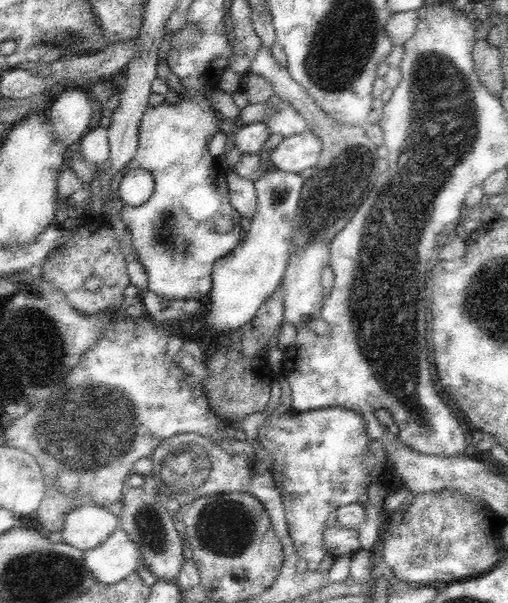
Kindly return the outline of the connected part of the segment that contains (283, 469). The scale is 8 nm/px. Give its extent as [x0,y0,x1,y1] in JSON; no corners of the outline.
[257,406,372,577]

